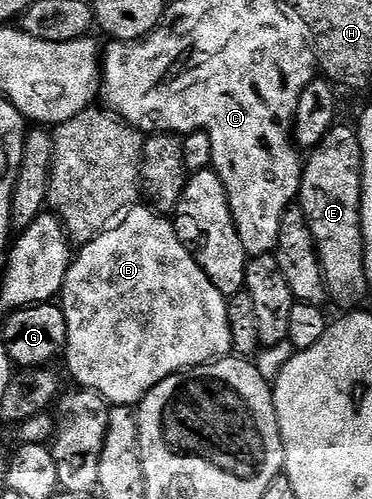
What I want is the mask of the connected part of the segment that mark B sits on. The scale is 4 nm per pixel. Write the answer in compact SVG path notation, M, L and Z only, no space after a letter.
M148 206L134 207L120 223L96 236L93 241L84 245L76 253L73 265L67 270L67 278L63 282L63 290L59 297L59 307L64 312L67 322L67 342L65 343L63 360L65 359L69 363L69 372L81 383L78 385L82 389L99 393L113 406L140 405L142 398L159 382L166 380L168 376L176 376L178 372L190 368L199 368L202 364L211 364L214 360L228 357L233 352L228 299L222 292L215 290L211 278L207 278L207 274L203 274L197 257L190 252L182 233L180 231L177 233L169 220L172 219L166 218L162 213L154 212Z

